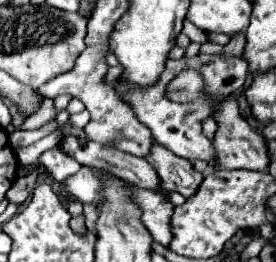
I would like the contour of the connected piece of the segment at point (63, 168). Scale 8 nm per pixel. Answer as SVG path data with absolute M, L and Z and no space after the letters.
M60 148L46 150L46 152L38 158L38 162L32 164L32 168L36 168L36 164L44 164L46 170L48 170L48 172L54 176L54 180L58 180L58 182L64 182L68 176L72 176L72 174L76 174L76 172L80 170L80 164L78 164L74 158L70 158L68 154L64 154Z

